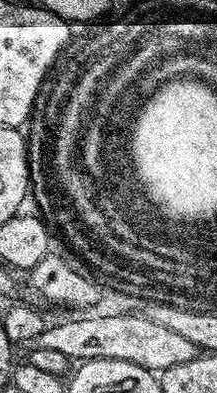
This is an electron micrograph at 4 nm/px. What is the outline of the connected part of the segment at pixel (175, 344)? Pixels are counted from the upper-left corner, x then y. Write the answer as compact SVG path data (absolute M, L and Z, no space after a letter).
M95 313L89 316L47 326L44 332L26 342L25 350L59 351L71 361L79 362L92 359L124 359L125 362L144 366L153 373L161 373L168 367L190 362L198 355L198 348L188 339L148 318L138 315L100 317Z

